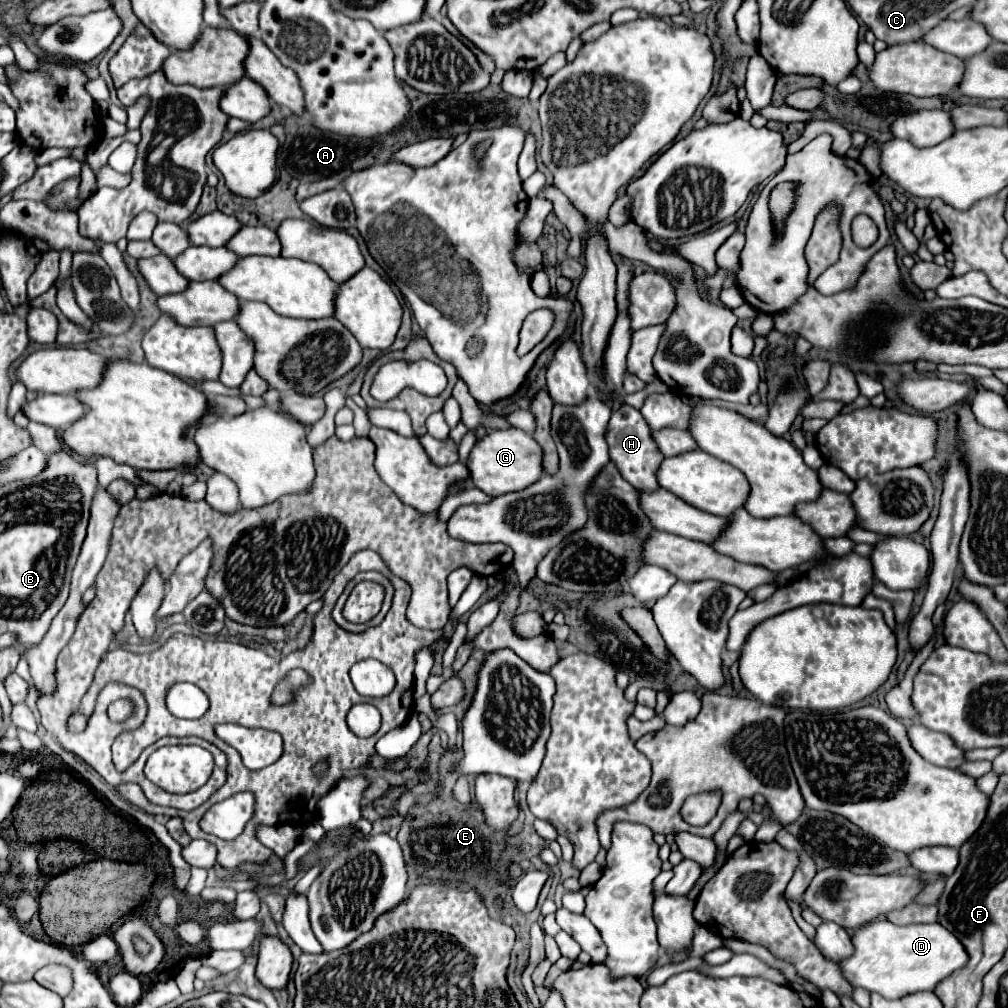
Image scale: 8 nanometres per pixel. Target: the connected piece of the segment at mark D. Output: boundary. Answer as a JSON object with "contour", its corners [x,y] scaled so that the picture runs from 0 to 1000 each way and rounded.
{"contour":[[[869,912],[861,916],[859,920],[851,922],[845,928],[845,936],[849,939],[847,947],[839,953],[833,955],[837,969],[847,977],[847,979],[857,979],[861,983],[871,983],[873,987],[881,991],[895,991],[897,987],[905,987],[909,983],[927,983],[929,977],[938,971],[940,967],[946,967],[960,955],[960,945],[956,943],[956,938],[933,916],[925,918],[887,918],[881,912]]]}

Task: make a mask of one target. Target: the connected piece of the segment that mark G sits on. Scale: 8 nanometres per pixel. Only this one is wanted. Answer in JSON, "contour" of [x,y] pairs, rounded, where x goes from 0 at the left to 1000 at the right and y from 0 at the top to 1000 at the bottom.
{"contour":[[[506,424],[506,426],[494,426],[482,434],[478,434],[470,445],[466,447],[464,453],[464,465],[466,465],[466,475],[468,479],[478,485],[482,491],[492,493],[498,489],[506,489],[506,487],[516,487],[528,479],[532,479],[538,469],[540,469],[540,449],[536,447],[536,441],[532,439],[532,436],[514,426],[514,424]]]}

